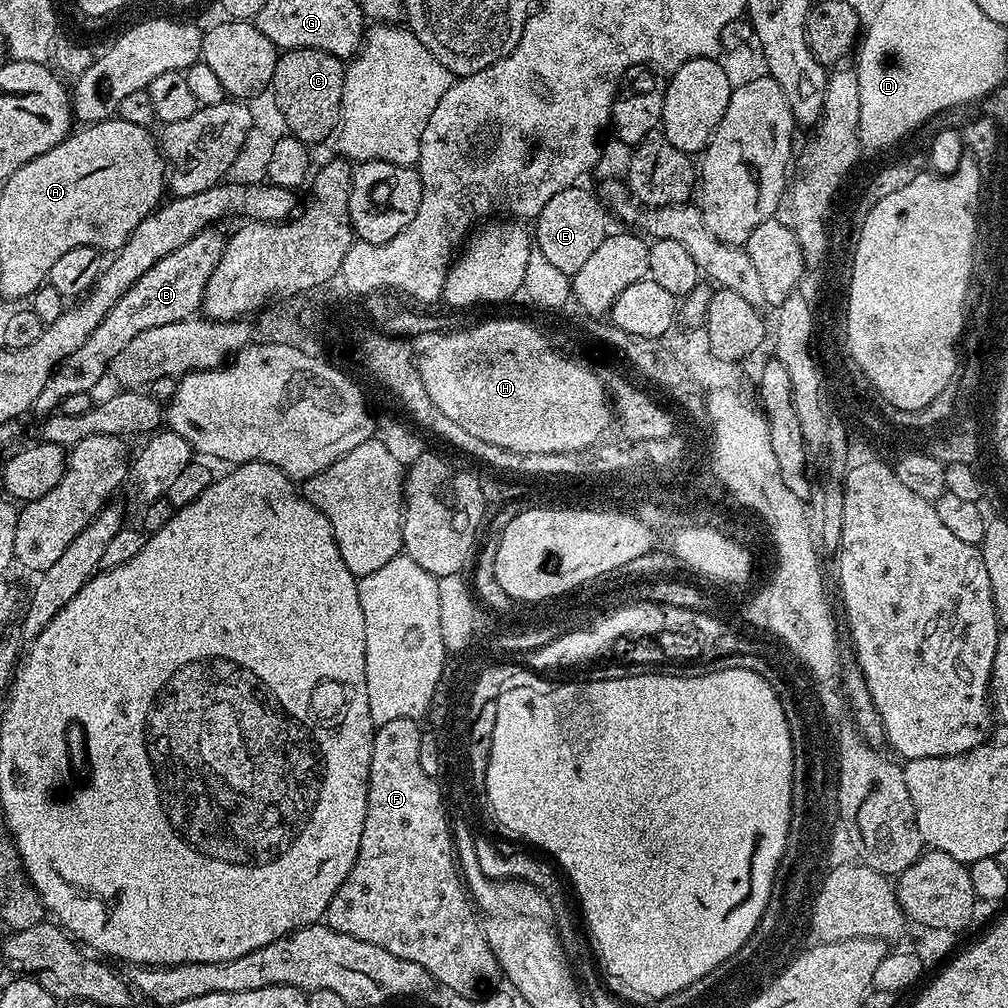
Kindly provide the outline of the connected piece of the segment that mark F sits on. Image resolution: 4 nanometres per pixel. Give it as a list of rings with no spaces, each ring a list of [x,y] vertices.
[[[394,718],[394,722],[379,725],[374,731],[374,742],[370,754],[370,774],[368,775],[368,801],[366,802],[366,826],[362,830],[362,842],[358,846],[358,858],[354,858],[354,866],[350,866],[350,874],[338,886],[334,898],[330,898],[330,906],[326,913],[326,923],[329,928],[338,930],[342,934],[350,934],[350,938],[358,938],[362,942],[370,942],[374,946],[382,946],[382,950],[390,950],[390,954],[398,954],[398,958],[406,958],[410,962],[418,962],[422,970],[432,975],[433,981],[444,988],[449,988],[449,993],[457,996],[485,995],[493,987],[496,979],[501,979],[500,963],[488,945],[487,931],[482,927],[481,917],[470,899],[470,893],[462,879],[462,873],[456,859],[454,847],[454,834],[444,827],[444,816],[440,809],[439,796],[436,788],[429,783],[429,774],[422,770],[420,761],[420,739],[422,728],[420,724],[410,718]]]

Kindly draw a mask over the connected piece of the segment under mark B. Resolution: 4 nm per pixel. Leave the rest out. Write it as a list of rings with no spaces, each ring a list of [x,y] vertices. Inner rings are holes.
[[[212,226],[203,228],[194,238],[190,238],[190,242],[186,242],[186,246],[178,246],[174,254],[166,254],[166,258],[154,262],[154,266],[146,270],[146,274],[142,274],[142,278],[138,278],[138,282],[134,282],[134,286],[130,286],[130,290],[126,290],[118,302],[114,302],[110,314],[98,322],[98,330],[94,330],[94,334],[90,334],[90,338],[86,338],[86,342],[82,342],[82,346],[70,354],[70,358],[58,365],[46,386],[42,386],[42,394],[38,394],[32,403],[32,412],[52,414],[66,398],[70,398],[70,394],[91,393],[92,387],[103,376],[109,375],[114,357],[137,334],[142,334],[142,330],[154,330],[154,326],[193,319],[201,311],[210,274],[214,274],[224,253],[225,233],[216,230]]]

